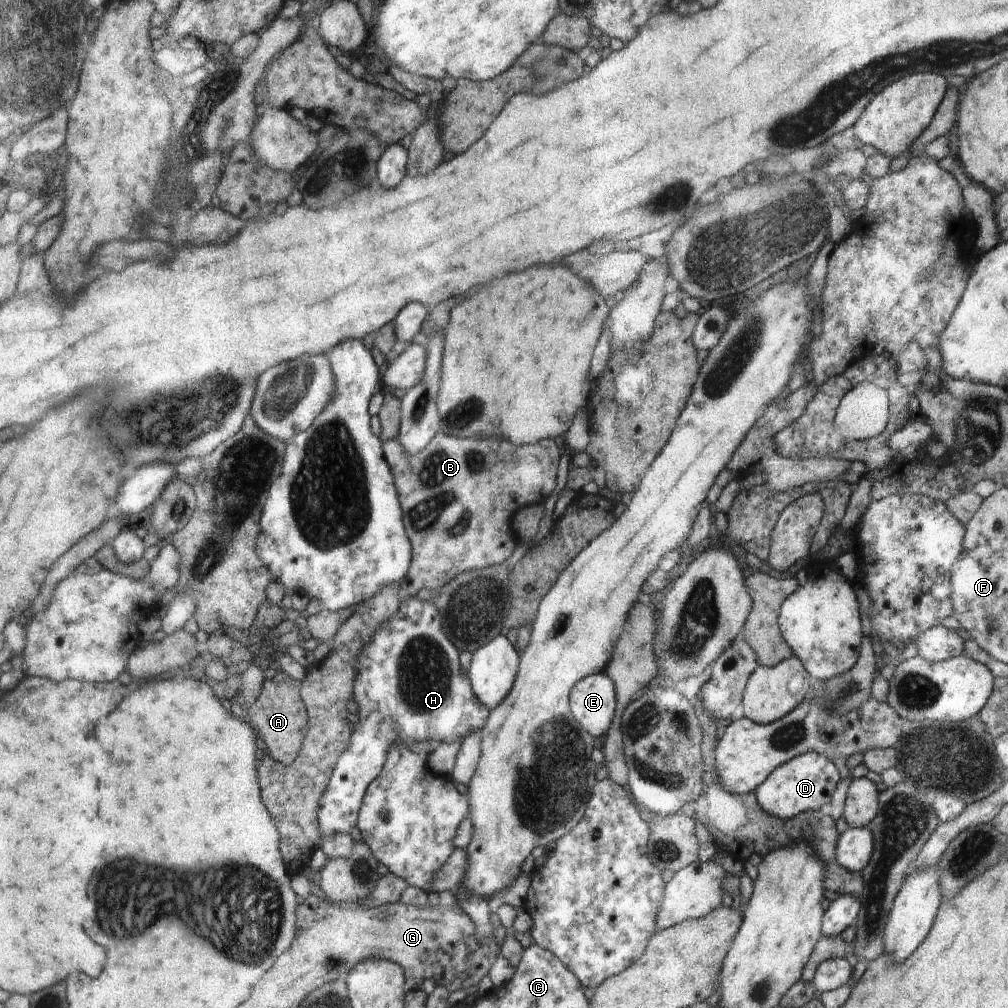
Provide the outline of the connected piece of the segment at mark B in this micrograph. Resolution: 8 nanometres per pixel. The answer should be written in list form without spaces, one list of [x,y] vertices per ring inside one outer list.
[[[438,432],[414,458],[396,437],[383,443],[384,456],[396,482],[405,531],[412,545],[412,562],[409,573],[400,584],[401,596],[415,596],[422,588],[436,593],[463,572],[504,563],[518,545],[510,528],[512,514],[534,500],[544,501],[544,492],[552,492],[556,488],[560,452],[554,439],[539,440],[528,446],[512,446],[504,438],[462,440]]]

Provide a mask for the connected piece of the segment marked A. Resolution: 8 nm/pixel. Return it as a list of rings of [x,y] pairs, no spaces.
[[[277,668],[274,678],[263,681],[263,687],[256,700],[253,700],[246,711],[250,716],[250,722],[258,729],[258,734],[268,746],[268,756],[283,765],[293,763],[300,754],[308,732],[308,715],[302,704],[300,682],[292,680],[284,671]]]

